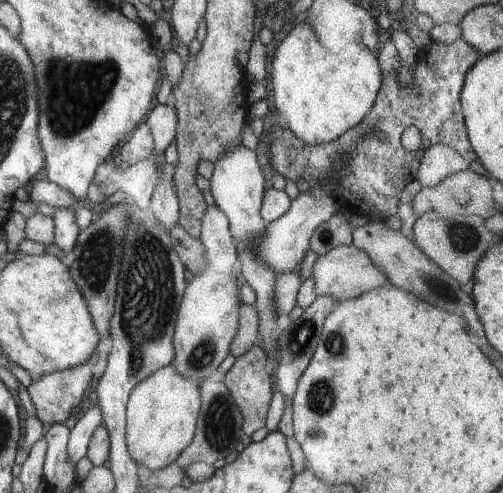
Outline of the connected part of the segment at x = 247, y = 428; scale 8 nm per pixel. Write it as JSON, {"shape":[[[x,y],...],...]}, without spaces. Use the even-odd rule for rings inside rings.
{"shape":[[[254,344],[244,354],[235,357],[234,364],[226,371],[223,380],[234,400],[234,404],[238,406],[238,410],[242,414],[241,430],[246,436],[251,436],[255,430],[264,426],[266,410],[268,410],[274,390],[274,381],[272,376],[264,370],[264,364],[266,364],[265,352]]]}

